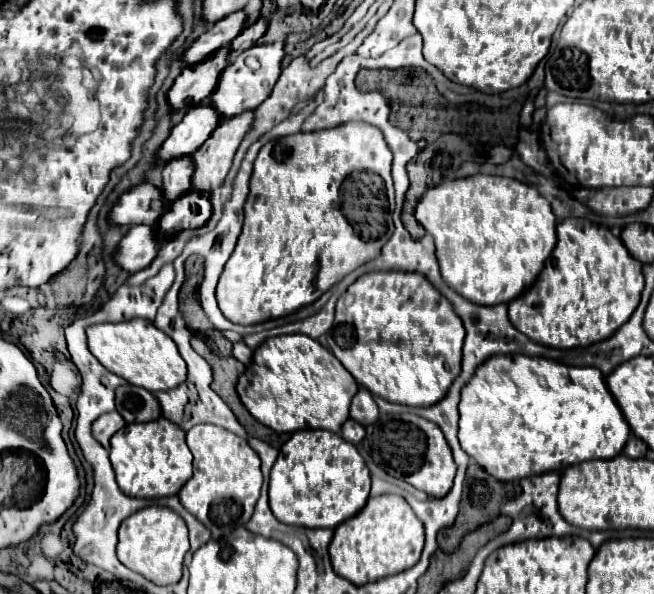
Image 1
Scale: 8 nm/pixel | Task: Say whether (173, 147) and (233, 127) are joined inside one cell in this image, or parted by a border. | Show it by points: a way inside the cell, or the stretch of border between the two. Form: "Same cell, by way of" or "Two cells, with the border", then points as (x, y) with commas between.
Two cells, with the border (192, 155), (208, 140), (210, 134), (221, 124), (223, 119)

